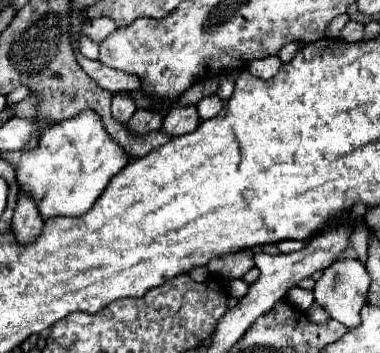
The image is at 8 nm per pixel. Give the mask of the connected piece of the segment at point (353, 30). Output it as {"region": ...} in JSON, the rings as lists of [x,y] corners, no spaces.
{"region":[[[348,21],[346,27],[342,29],[342,39],[350,41],[350,43],[362,41],[362,35],[364,35],[364,25],[358,21]]]}

